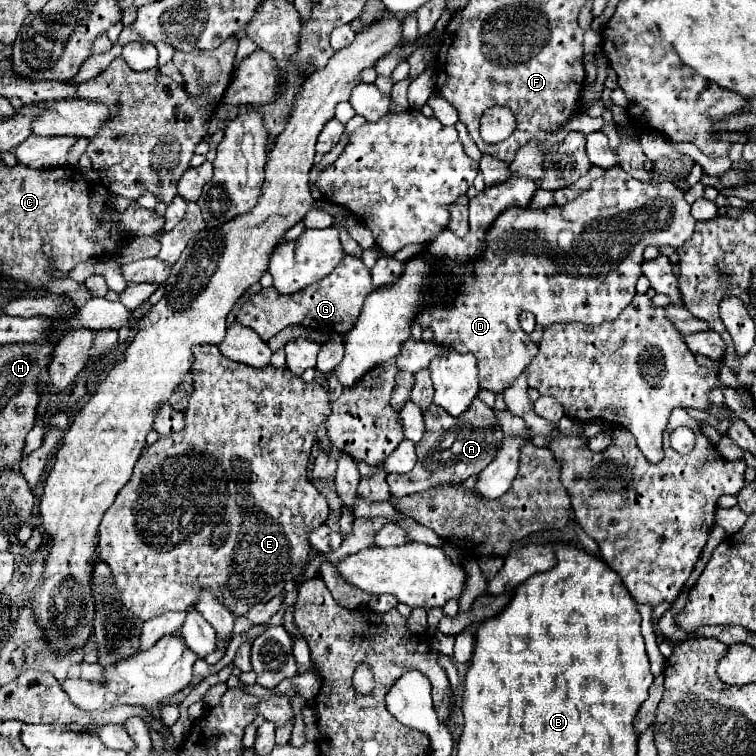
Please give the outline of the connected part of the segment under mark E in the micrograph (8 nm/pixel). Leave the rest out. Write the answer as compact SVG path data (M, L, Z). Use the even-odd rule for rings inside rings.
M195 346L193 350L193 392L189 398L189 406L185 410L187 424L181 432L171 436L161 436L155 444L145 446L143 454L139 456L133 476L129 482L119 490L119 496L115 504L105 512L103 522L99 526L99 556L103 562L109 564L117 590L121 594L123 604L141 620L149 620L155 616L161 616L169 610L185 610L195 604L195 592L197 588L211 588L213 594L223 602L231 614L243 616L249 608L253 608L259 602L273 600L275 596L283 594L283 586L289 580L299 580L305 572L305 566L309 562L309 540L307 534L321 526L327 520L329 508L327 500L321 496L321 492L309 482L307 478L307 464L311 456L311 446L315 442L315 430L321 422L327 420L331 406L329 406L329 392L319 386L317 382L303 382L299 376L292 374L287 368L276 368L269 364L263 368L249 368L245 364L233 362L227 356L223 356L217 346Z

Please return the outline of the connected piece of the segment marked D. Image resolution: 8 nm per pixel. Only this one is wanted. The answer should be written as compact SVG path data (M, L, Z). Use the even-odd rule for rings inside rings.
M613 166L611 170L605 170L605 174L597 180L593 180L591 188L585 190L579 198L571 200L569 204L561 206L561 214L563 218L557 218L557 206L547 206L547 208L541 208L541 210L531 210L531 208L507 208L503 210L495 222L491 224L491 228L485 232L485 240L483 240L483 246L481 246L481 254L473 260L473 276L465 282L461 282L457 288L455 288L455 294L449 294L447 298L449 300L443 300L439 304L425 304L421 306L419 314L415 316L415 322L425 330L427 326L431 328L433 332L433 338L437 344L443 344L443 346L451 346L455 348L457 352L473 352L473 356L477 358L477 370L479 370L479 386L481 388L487 388L489 392L497 394L497 392L503 392L507 386L511 386L511 382L525 372L527 364L533 360L538 353L538 346L530 340L530 335L525 333L519 328L519 312L521 310L529 310L535 314L537 318L537 324L541 326L551 326L551 324L569 324L569 322L583 322L583 324L603 324L603 322L611 322L619 316L619 312L633 300L635 296L635 284L641 276L641 264L643 264L643 250L647 246L675 246L679 248L685 240L691 238L693 230L695 230L695 218L691 216L691 204L685 202L683 198L683 192L679 188L675 188L671 182L639 182L635 178L631 178L627 172L623 172L623 168L617 168Z

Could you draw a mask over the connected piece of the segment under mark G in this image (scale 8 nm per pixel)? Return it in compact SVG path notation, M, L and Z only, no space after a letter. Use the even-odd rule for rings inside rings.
M345 254L339 266L335 266L331 274L327 274L323 280L299 292L281 296L273 286L259 290L243 304L235 322L253 328L265 342L287 326L305 326L311 330L319 330L323 334L331 334L333 330L337 330L337 334L345 334L347 330L353 328L361 312L363 300L371 290L373 290L373 282L369 268L363 264L361 258Z

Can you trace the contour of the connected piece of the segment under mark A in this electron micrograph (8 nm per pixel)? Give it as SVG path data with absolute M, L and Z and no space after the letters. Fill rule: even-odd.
M475 398L467 412L461 416L449 416L437 404L431 404L425 412L425 432L431 432L431 448L423 440L423 460L409 474L389 474L387 484L393 496L407 496L415 492L429 490L437 484L461 484L469 476L479 474L495 456L499 442L503 440L503 430L499 428L493 410Z

